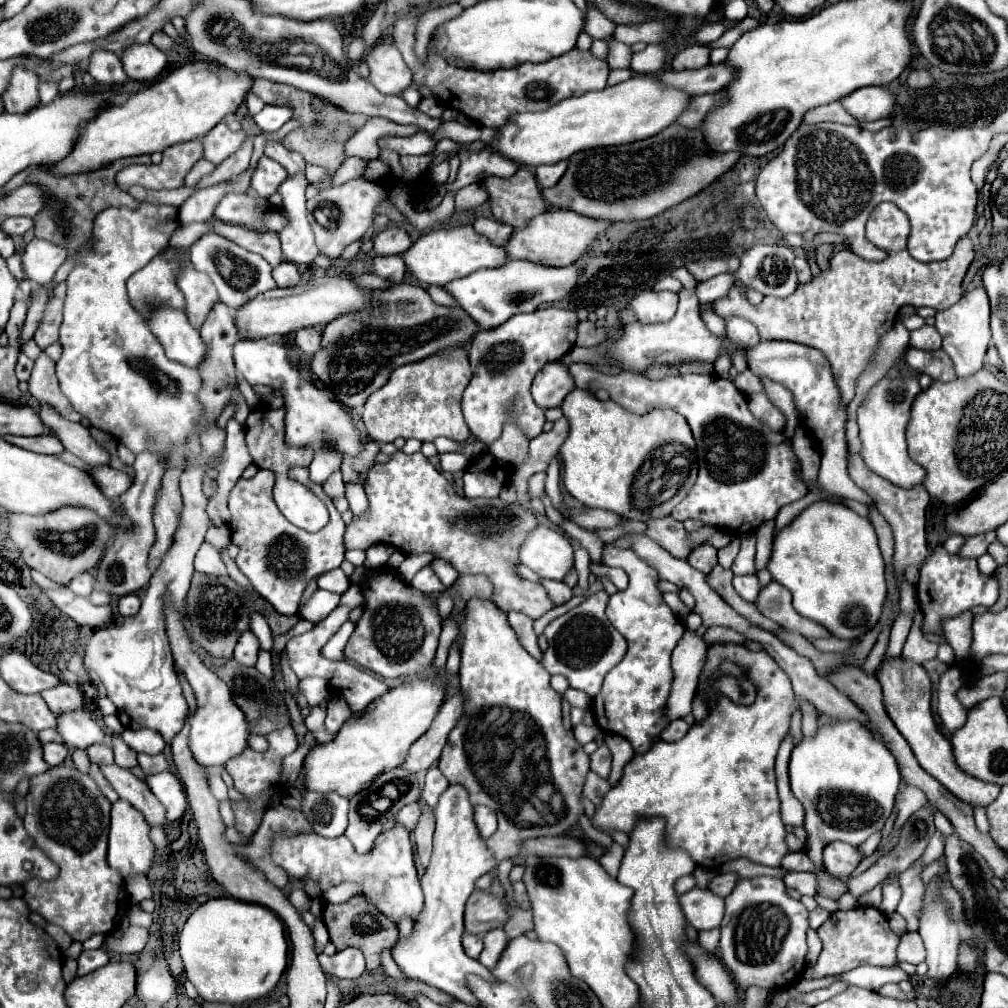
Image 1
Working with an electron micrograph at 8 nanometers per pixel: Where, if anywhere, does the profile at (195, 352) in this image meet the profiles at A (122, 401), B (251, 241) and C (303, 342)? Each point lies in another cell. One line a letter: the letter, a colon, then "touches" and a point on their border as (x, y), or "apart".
A: touches (164, 349)
B: apart
C: apart

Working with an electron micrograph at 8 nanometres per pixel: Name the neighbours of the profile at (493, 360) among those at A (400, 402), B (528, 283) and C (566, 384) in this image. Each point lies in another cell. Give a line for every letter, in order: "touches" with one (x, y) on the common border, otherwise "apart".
A: touches (465, 388)
B: touches (514, 315)
C: touches (531, 384)

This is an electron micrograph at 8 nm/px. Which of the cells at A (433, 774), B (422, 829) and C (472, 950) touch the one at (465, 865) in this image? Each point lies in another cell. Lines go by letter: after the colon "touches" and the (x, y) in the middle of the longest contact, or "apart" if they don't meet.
A: touches (440, 795)
B: touches (432, 840)
C: touches (464, 949)

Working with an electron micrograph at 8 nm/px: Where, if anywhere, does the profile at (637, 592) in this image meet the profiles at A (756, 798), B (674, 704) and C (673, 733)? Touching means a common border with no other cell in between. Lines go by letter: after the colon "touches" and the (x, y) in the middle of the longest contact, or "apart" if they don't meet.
A: touches (644, 751)
B: touches (673, 676)
C: touches (665, 728)

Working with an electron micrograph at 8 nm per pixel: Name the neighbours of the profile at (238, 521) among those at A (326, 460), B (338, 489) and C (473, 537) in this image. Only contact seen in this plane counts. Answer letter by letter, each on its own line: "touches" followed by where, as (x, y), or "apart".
A: touches (310, 479)
B: touches (326, 494)
C: touches (343, 538)

